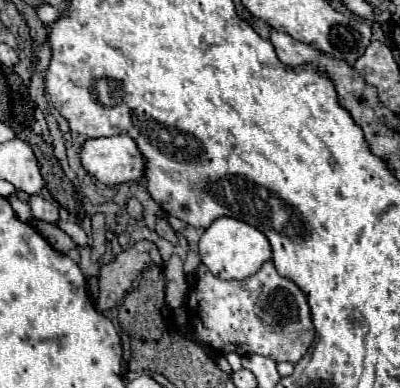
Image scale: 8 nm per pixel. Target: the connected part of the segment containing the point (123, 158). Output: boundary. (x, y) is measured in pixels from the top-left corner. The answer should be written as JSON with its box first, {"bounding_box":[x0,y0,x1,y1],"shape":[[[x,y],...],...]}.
{"bounding_box":[81,133,145,185],"shape":[[[127,133],[89,139],[81,149],[81,163],[105,185],[131,185],[145,177],[145,157]]]}

